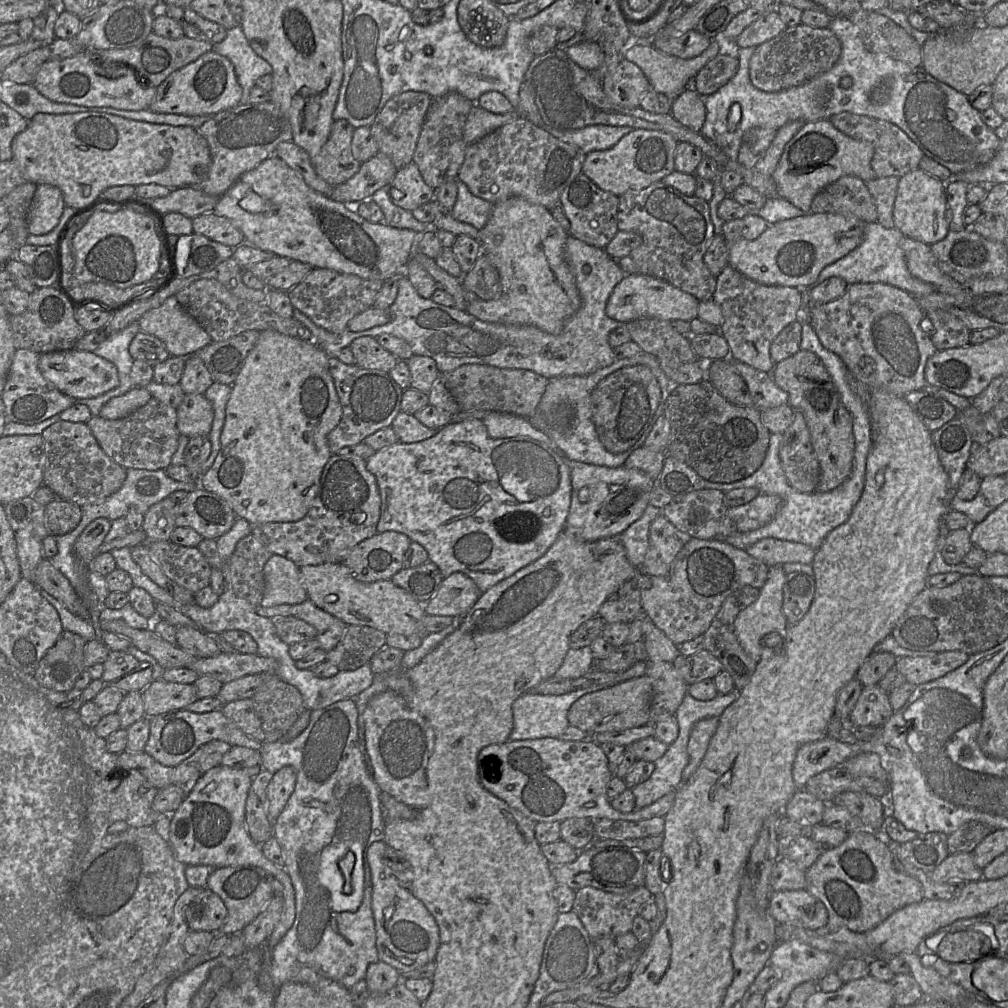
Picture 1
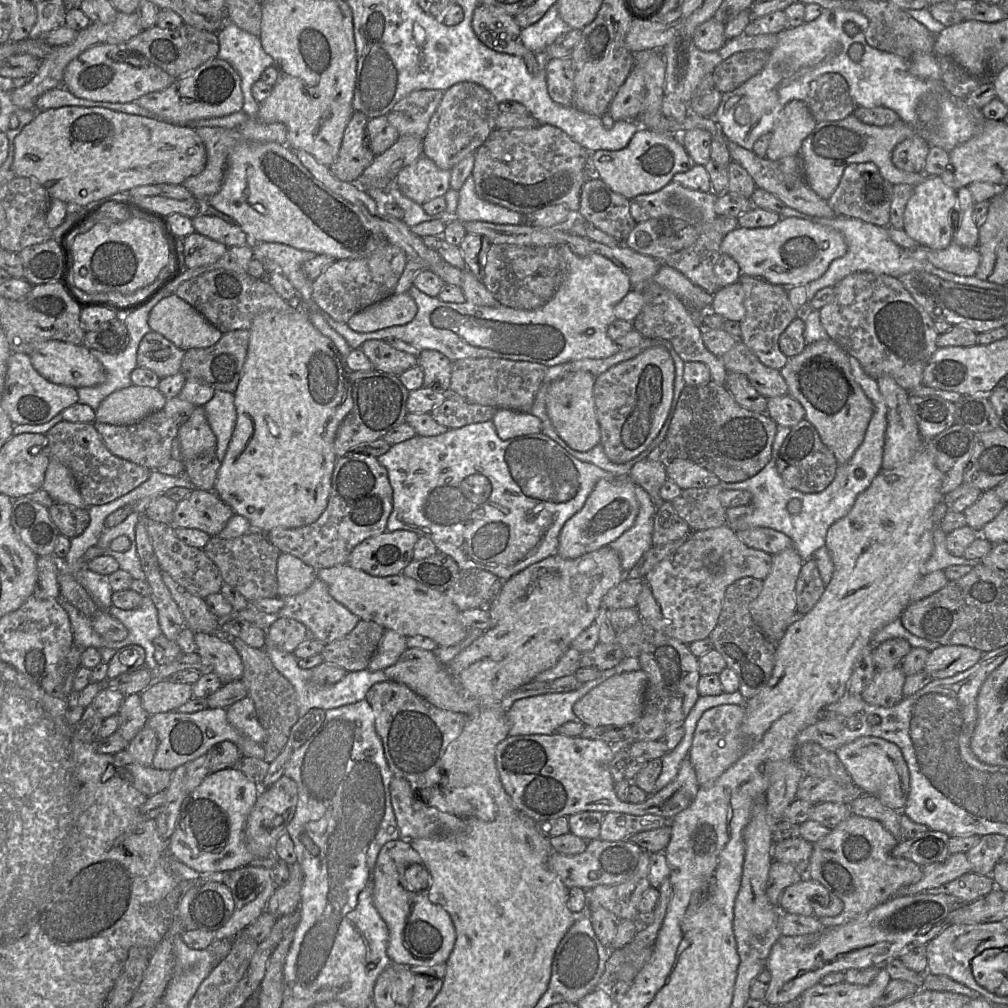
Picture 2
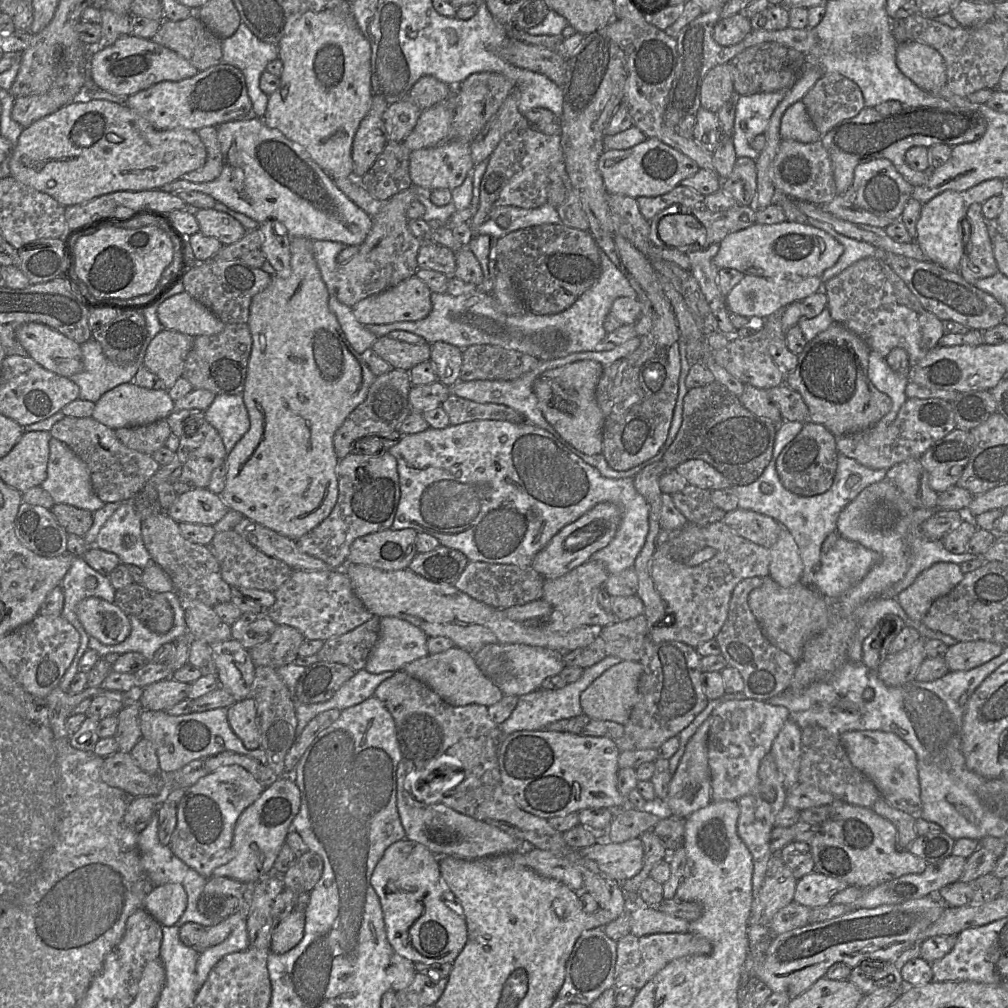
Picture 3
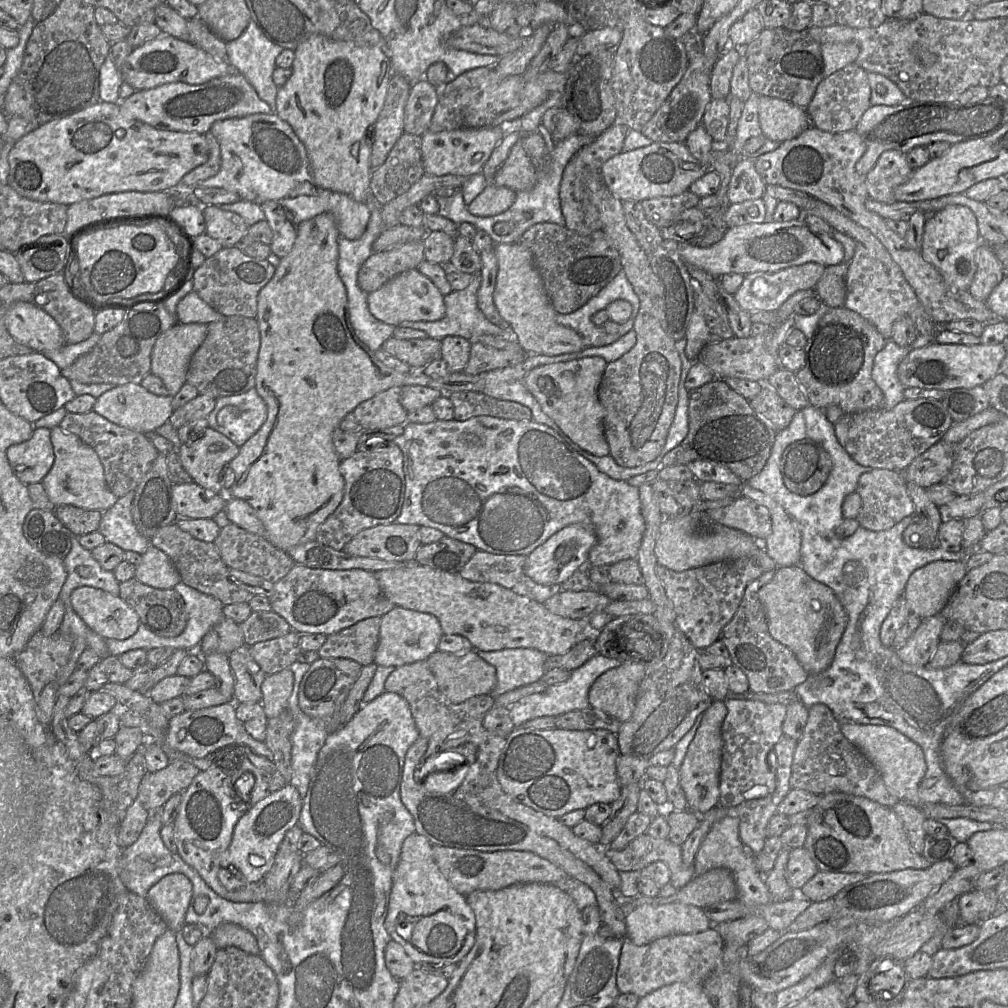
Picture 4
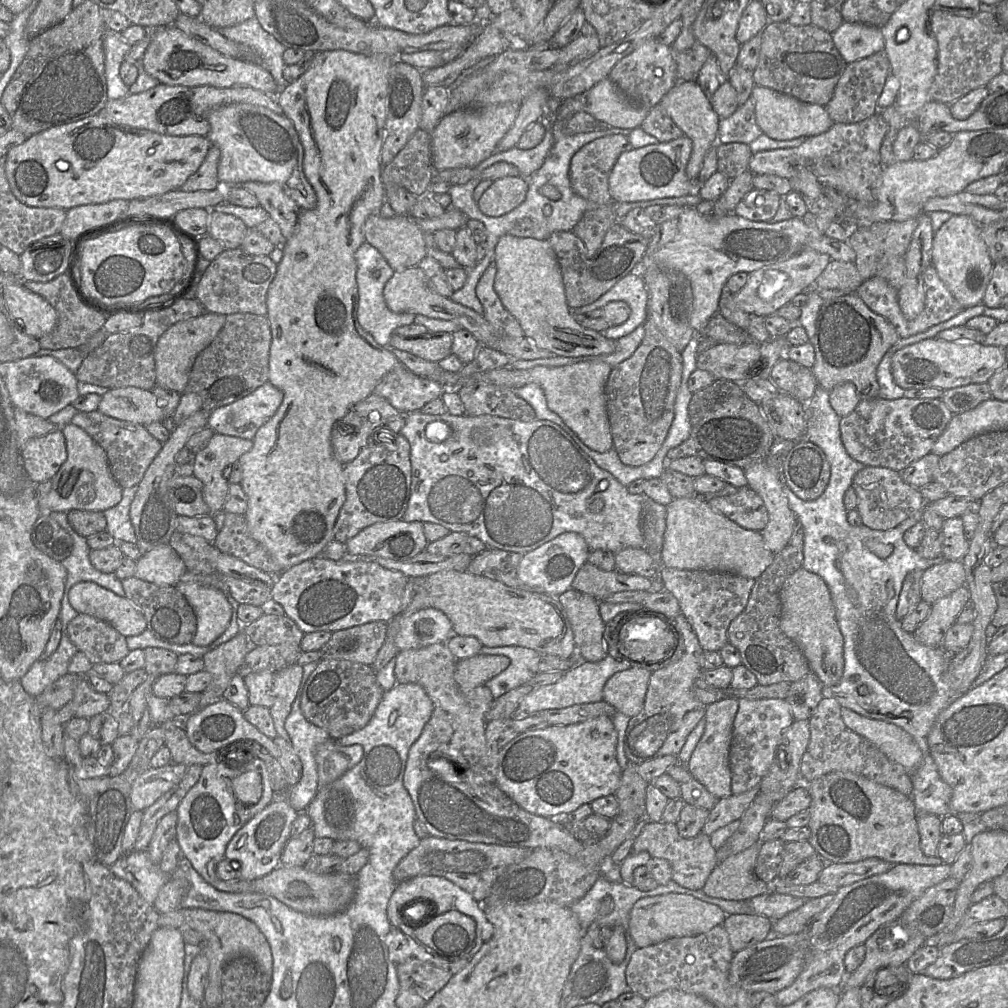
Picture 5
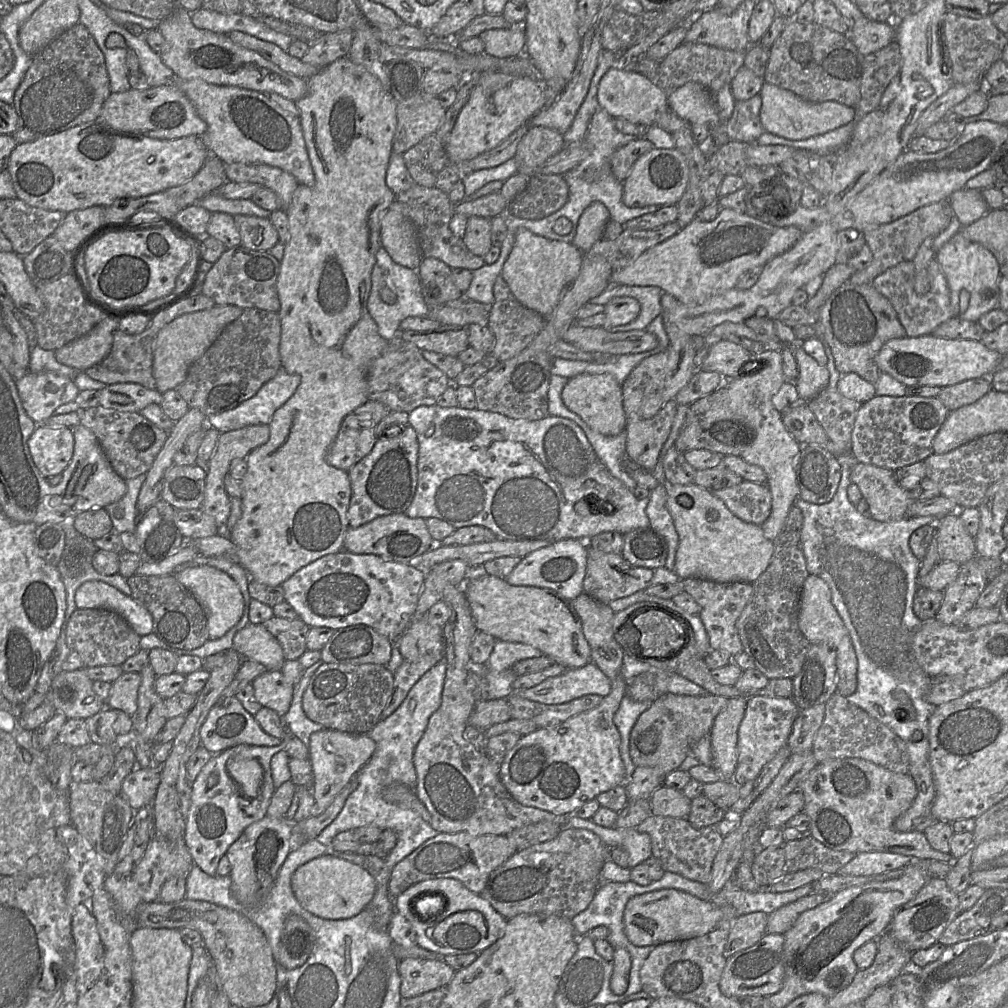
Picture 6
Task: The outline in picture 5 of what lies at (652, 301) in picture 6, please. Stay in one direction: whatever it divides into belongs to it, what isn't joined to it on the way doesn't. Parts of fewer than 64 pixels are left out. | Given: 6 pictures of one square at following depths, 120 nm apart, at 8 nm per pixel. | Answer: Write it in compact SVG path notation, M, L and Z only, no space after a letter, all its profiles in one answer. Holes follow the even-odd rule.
M633 272L618 281L609 291L593 303L572 310L574 315L587 314L602 308L611 301L624 301L629 304L631 314L628 320L620 325L611 326L601 334L611 340L618 340L630 334L638 326L643 325L647 317L648 292L642 275Z

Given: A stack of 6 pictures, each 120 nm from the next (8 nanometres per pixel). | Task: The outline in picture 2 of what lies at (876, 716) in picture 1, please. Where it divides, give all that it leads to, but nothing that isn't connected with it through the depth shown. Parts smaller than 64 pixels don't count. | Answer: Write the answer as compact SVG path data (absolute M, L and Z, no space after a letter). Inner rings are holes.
M900 666L877 670L861 696L868 704L885 708L893 707L904 697L903 686L906 677Z

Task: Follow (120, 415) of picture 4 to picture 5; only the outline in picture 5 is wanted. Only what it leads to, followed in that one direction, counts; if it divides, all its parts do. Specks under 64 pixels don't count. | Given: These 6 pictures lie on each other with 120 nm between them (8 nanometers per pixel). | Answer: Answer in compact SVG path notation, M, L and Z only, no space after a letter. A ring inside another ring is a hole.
M138 387L109 389L101 396L97 410L106 416L141 425L162 422L166 418L163 404L152 391Z

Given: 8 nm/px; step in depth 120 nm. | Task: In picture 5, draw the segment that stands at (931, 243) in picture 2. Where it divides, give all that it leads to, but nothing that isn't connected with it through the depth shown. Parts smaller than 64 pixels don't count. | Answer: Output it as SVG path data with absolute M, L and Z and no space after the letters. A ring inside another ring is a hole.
M952 215L934 233L931 264L963 309L982 303L994 263L982 238L981 226L972 218L966 215Z

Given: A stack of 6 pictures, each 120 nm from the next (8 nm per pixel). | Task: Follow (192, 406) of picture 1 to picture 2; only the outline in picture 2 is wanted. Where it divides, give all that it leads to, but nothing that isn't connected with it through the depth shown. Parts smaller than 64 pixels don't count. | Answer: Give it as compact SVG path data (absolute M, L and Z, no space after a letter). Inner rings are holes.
M196 406L187 421L178 429L182 462L192 460L204 451L215 448L217 438L206 418L203 406Z

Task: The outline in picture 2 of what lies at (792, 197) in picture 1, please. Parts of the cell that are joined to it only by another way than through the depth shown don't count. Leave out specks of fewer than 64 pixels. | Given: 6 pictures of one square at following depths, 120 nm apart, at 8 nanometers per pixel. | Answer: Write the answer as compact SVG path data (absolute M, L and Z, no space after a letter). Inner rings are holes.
M853 114L839 121L817 122L812 133L802 142L799 151L804 162L806 182L817 195L827 200L835 192L849 165L872 162L878 167L881 176L892 185L915 186L927 174L902 171L891 160L895 147L914 135L917 135L915 130L901 119L893 125L883 127L865 124Z

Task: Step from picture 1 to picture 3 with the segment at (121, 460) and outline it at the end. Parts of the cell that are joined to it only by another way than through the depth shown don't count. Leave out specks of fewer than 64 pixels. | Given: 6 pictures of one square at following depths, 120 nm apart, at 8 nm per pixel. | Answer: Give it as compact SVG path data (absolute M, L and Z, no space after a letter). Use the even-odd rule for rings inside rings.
M166 419L142 426L118 428L114 431L117 438L126 447L148 455L152 455L165 446L166 440L171 434Z

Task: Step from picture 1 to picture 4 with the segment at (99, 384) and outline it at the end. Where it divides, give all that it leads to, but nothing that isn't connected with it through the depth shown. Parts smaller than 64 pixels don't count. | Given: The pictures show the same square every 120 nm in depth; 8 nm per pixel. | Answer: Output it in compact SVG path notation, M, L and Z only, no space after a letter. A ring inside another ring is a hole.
M16 302L5 316L6 328L20 344L45 353L65 345L62 329L43 309L29 302Z

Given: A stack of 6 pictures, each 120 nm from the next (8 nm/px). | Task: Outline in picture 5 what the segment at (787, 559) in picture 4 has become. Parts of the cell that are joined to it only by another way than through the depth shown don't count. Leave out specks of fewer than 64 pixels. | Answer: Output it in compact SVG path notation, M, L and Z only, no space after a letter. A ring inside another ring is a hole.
M769 454L762 462L745 470L747 487L755 491L764 501L768 512L768 523L761 532L765 546L777 554L783 550L790 541L797 518L789 507L788 499L783 493L783 472L781 473L780 457L772 457Z

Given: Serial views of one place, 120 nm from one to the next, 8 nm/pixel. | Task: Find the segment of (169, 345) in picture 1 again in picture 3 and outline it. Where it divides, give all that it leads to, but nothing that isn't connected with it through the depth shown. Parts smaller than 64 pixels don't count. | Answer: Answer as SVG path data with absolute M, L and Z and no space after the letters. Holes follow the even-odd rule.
M185 291L164 300L157 308L157 316L164 329L192 337L215 335L225 327L214 313Z

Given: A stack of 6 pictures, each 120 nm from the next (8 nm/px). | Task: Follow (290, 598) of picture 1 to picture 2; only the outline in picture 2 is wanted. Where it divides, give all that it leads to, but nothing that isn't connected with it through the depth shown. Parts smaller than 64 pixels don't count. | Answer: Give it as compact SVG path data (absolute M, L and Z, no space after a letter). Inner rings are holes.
M280 553L277 559L277 597L285 598L306 590L316 577L316 570L299 558Z

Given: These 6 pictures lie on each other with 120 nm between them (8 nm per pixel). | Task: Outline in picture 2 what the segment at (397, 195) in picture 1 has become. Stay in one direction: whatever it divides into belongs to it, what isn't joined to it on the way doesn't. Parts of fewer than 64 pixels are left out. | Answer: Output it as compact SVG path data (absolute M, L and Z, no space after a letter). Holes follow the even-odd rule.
M422 155L398 173L394 184L405 197L421 205L444 196L450 189L450 177L451 170L440 169Z

